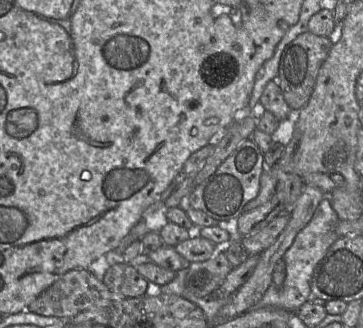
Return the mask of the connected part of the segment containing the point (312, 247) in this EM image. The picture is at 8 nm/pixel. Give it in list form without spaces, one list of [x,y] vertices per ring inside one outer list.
[[[329,195],[318,205],[309,223],[297,234],[294,242],[279,260],[273,269],[272,284],[267,289],[280,289],[282,286],[289,286],[297,289],[304,298],[304,303],[312,302],[311,280],[317,264],[325,256],[328,248],[337,240],[338,236],[335,227],[339,221],[337,213],[332,208]]]

